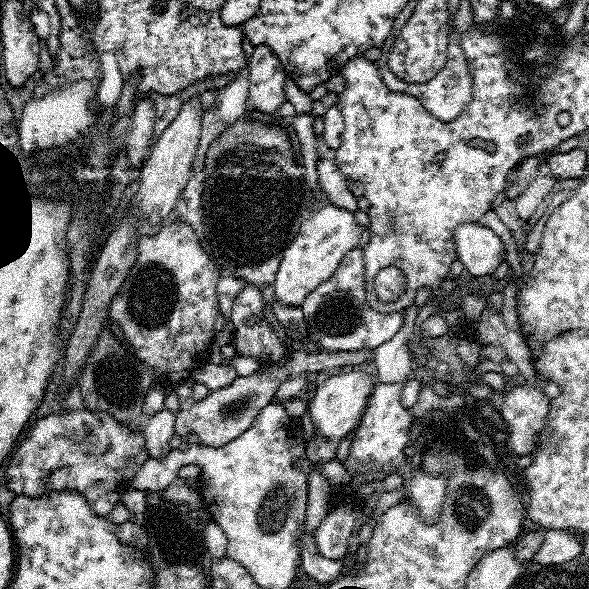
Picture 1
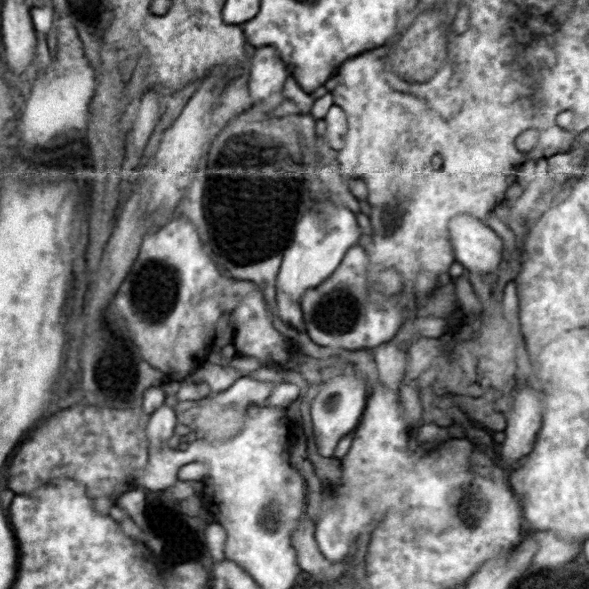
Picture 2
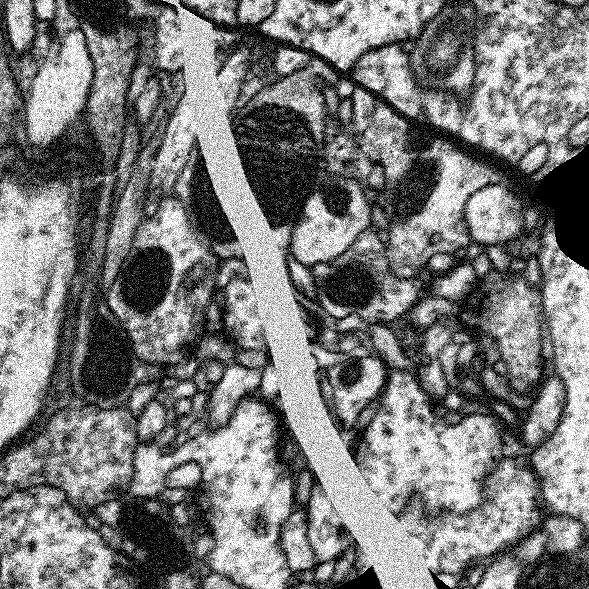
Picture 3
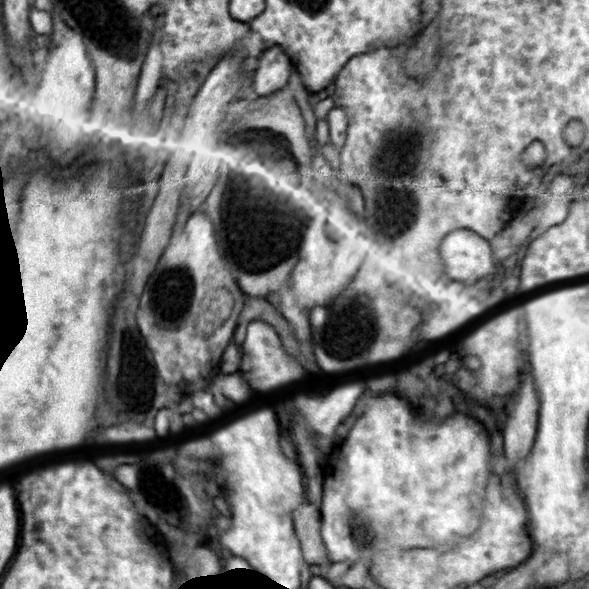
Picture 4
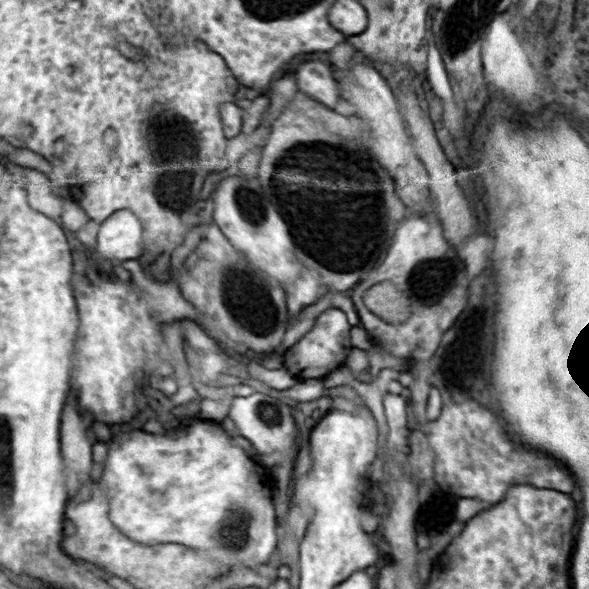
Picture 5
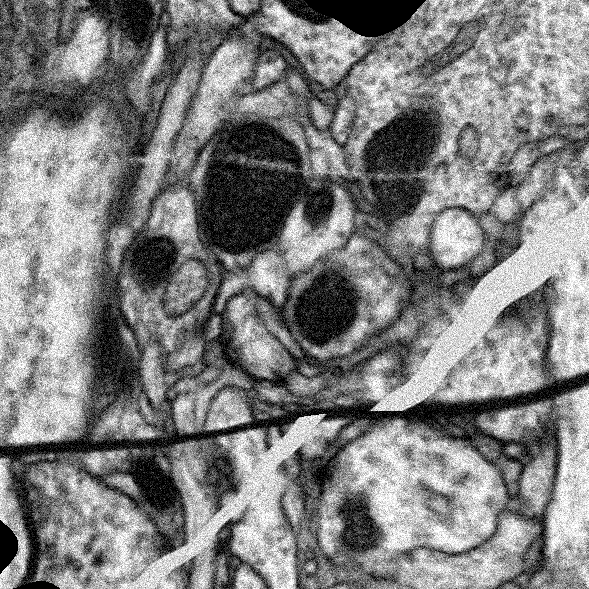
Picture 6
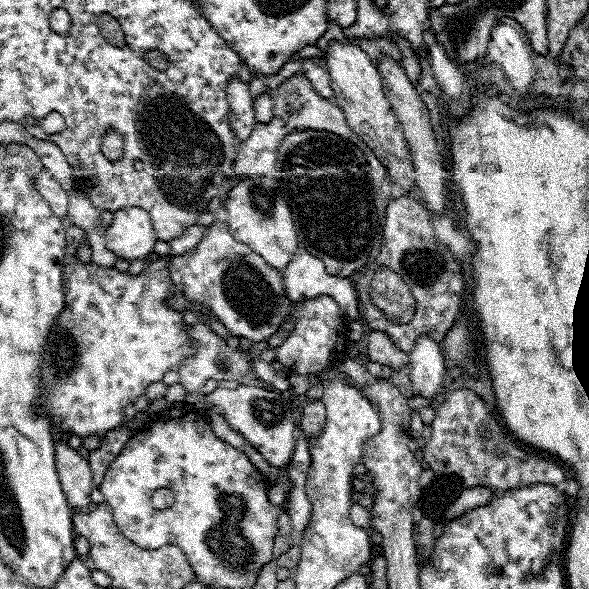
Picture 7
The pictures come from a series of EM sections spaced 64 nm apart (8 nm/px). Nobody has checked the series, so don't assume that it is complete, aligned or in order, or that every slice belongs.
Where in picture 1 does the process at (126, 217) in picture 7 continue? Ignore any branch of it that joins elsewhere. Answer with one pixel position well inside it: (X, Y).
(479, 250)

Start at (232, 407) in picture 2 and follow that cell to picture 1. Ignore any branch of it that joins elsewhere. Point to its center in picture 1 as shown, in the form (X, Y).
(227, 413)

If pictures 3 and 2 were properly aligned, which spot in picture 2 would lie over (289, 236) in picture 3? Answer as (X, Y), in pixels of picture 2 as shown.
(279, 265)

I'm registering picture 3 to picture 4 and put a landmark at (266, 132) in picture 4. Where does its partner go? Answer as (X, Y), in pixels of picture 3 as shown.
(286, 111)

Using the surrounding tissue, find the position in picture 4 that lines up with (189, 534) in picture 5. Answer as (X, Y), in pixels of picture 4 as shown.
(406, 538)

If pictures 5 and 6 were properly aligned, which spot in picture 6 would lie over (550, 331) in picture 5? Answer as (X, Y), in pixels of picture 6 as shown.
(32, 339)

